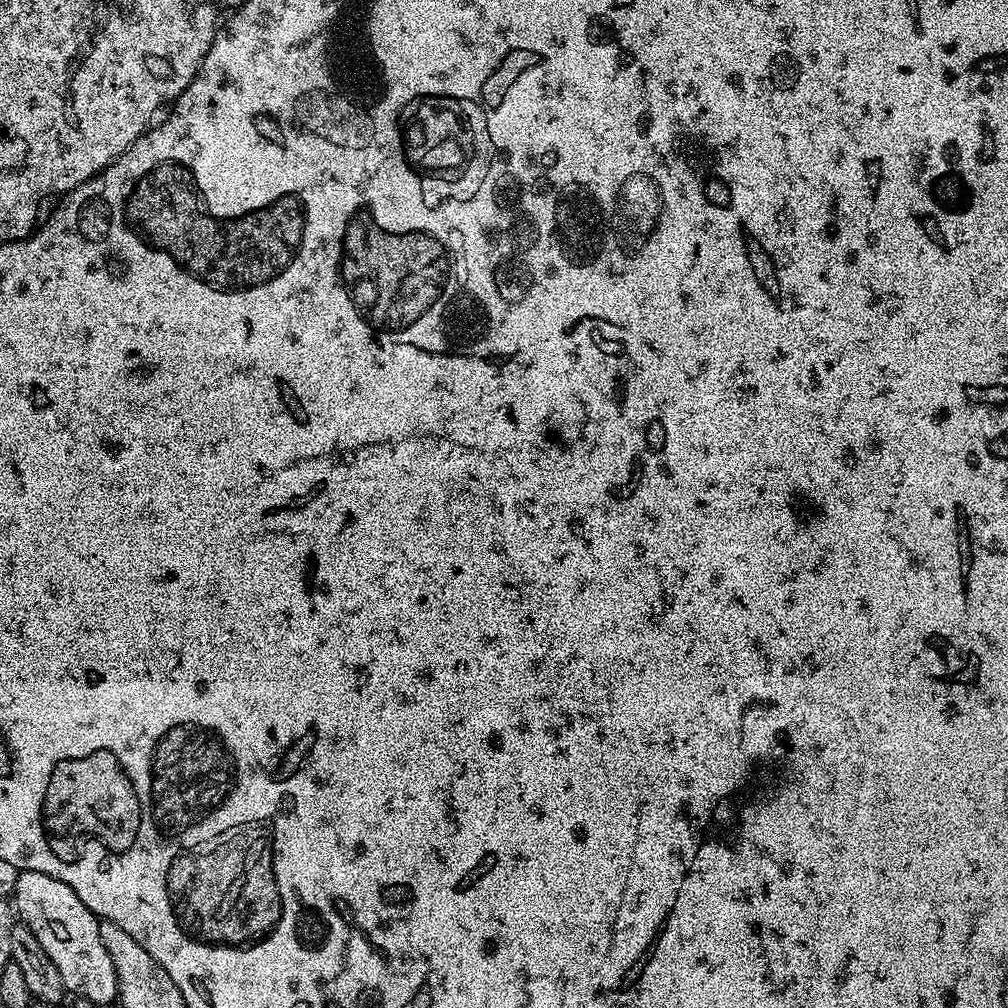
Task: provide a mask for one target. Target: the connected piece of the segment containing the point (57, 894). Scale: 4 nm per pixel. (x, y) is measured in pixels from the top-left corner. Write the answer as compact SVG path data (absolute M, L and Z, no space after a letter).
M20 872L16 877L16 885L11 894L19 923L24 924L38 938L38 946L46 950L50 962L54 962L58 974L62 974L65 993L81 1000L89 1000L97 1006L104 1006L117 999L116 975L114 974L114 962L110 962L110 954L106 954L106 946L102 946L102 934L100 933L100 920L90 909L66 886L66 882L58 882L58 878L50 878L50 874L38 874L37 872Z

